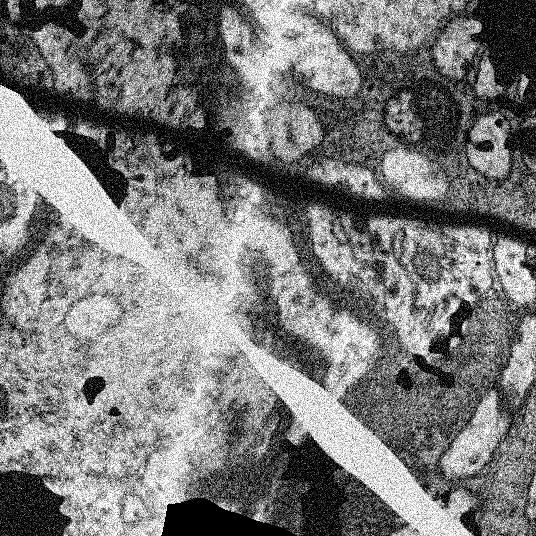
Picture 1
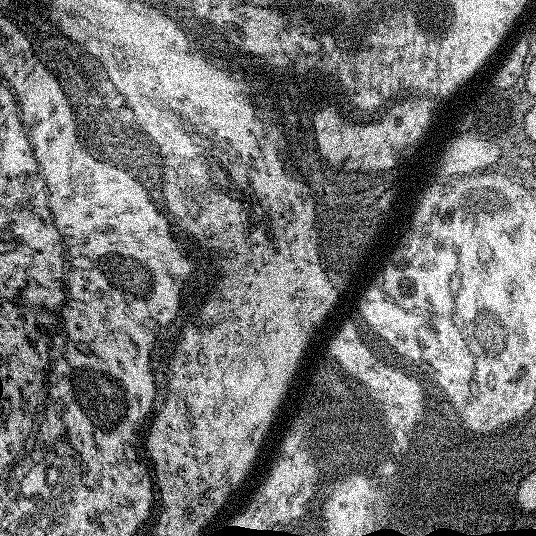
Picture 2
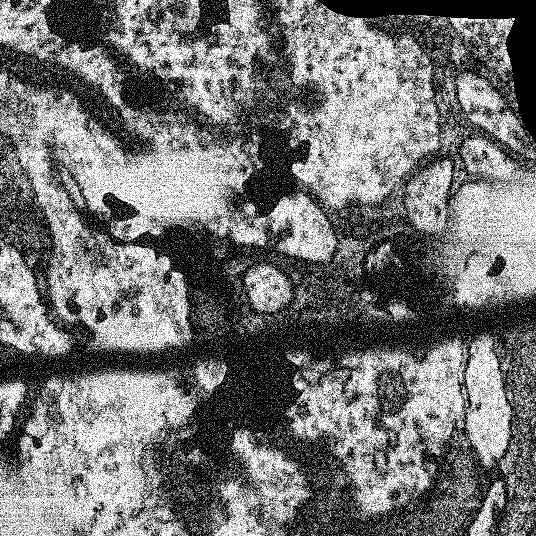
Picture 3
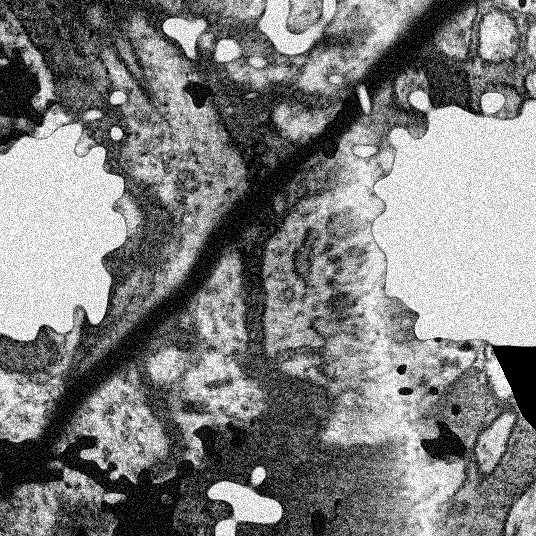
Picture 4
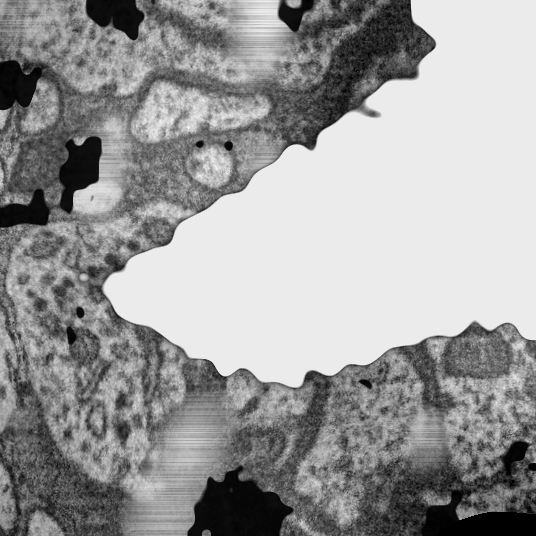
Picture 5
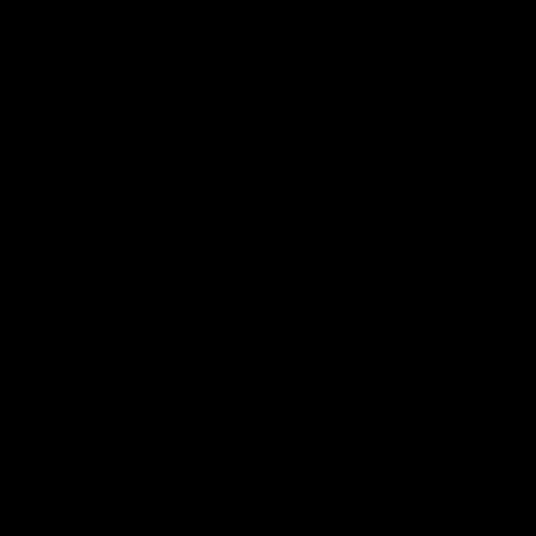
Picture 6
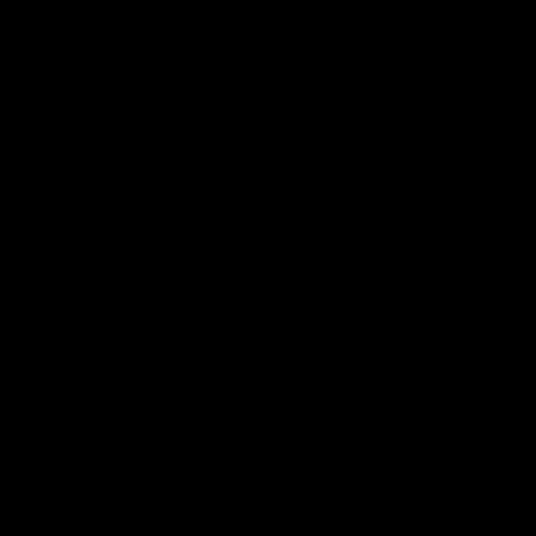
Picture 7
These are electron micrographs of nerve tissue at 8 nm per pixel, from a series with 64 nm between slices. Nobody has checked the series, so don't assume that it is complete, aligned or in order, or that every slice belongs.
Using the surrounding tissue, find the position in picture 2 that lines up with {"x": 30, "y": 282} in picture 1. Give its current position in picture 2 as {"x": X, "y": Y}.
{"x": 183, "y": 346}

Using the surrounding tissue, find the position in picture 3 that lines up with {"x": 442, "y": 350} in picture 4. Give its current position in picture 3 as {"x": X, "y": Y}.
{"x": 426, "y": 423}

